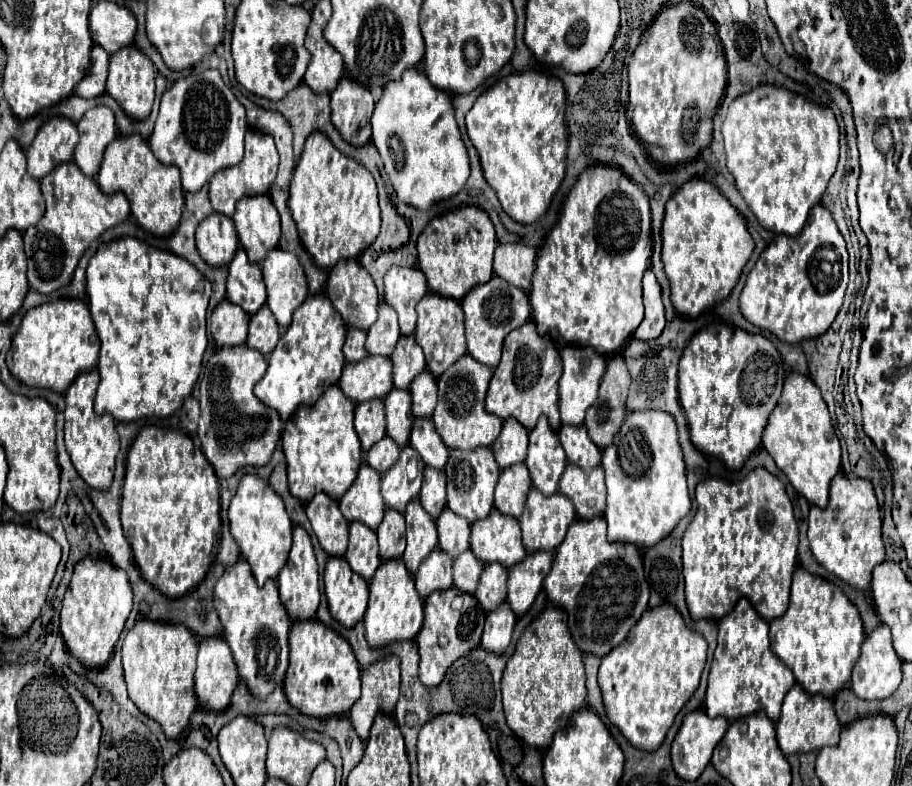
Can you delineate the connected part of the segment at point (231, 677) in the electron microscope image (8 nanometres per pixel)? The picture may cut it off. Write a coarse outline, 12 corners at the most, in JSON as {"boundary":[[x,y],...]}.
{"boundary":[[223,636],[199,642],[195,694],[223,712],[239,684]]}

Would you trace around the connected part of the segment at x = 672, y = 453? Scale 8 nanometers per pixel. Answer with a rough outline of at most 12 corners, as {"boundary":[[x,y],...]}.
{"boundary":[[667,412],[603,448],[607,540],[649,548],[691,510]]}

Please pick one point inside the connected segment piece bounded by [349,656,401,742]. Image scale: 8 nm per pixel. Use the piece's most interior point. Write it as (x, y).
(380, 690)

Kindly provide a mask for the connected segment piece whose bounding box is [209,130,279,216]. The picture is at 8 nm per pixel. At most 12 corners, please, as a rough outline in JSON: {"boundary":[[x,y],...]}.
{"boundary":[[249,130],[239,164],[209,182],[215,212],[267,194],[279,154],[269,134]]}

